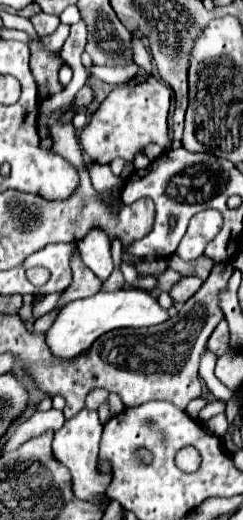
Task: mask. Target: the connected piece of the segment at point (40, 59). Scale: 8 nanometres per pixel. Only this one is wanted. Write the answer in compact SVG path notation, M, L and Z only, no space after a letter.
M59 25L51 35L29 39L31 73L37 79L39 101L49 99L55 93L59 93L59 89L63 89L63 85L57 79L57 71L61 69L61 61L57 59L57 55L67 35L69 35L69 25Z

